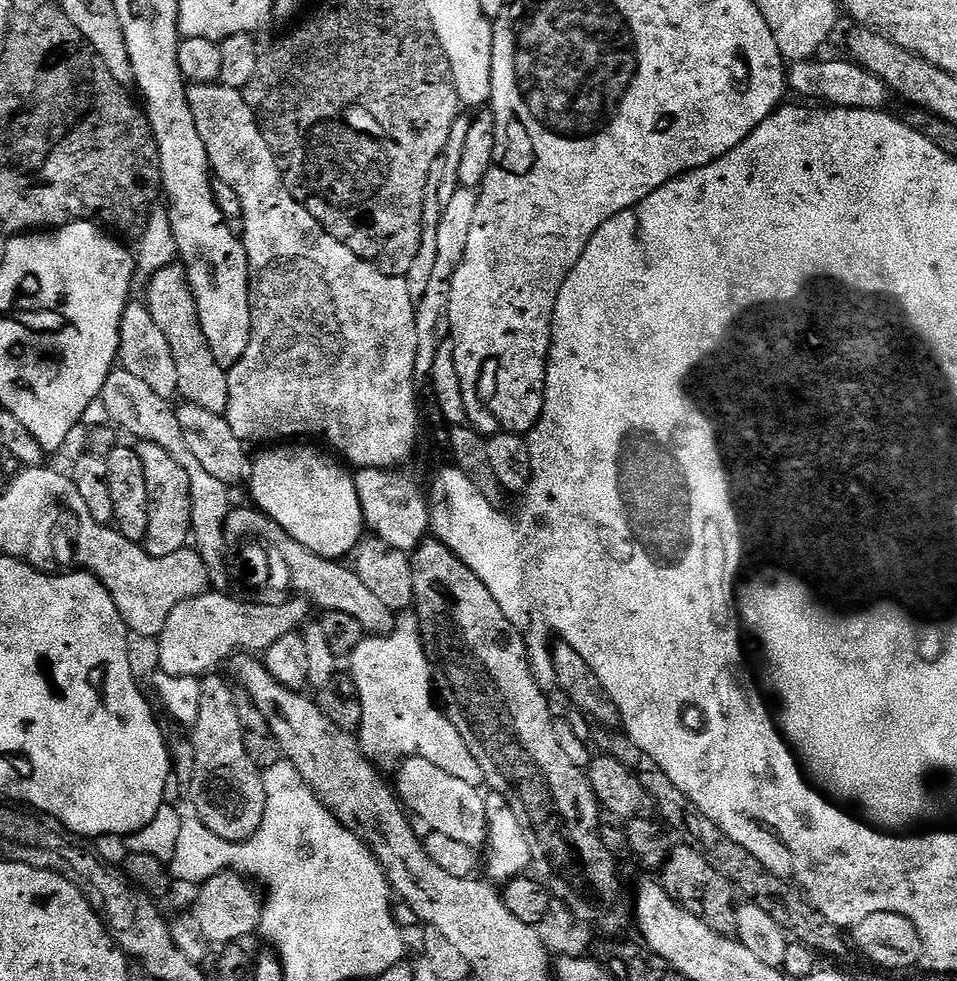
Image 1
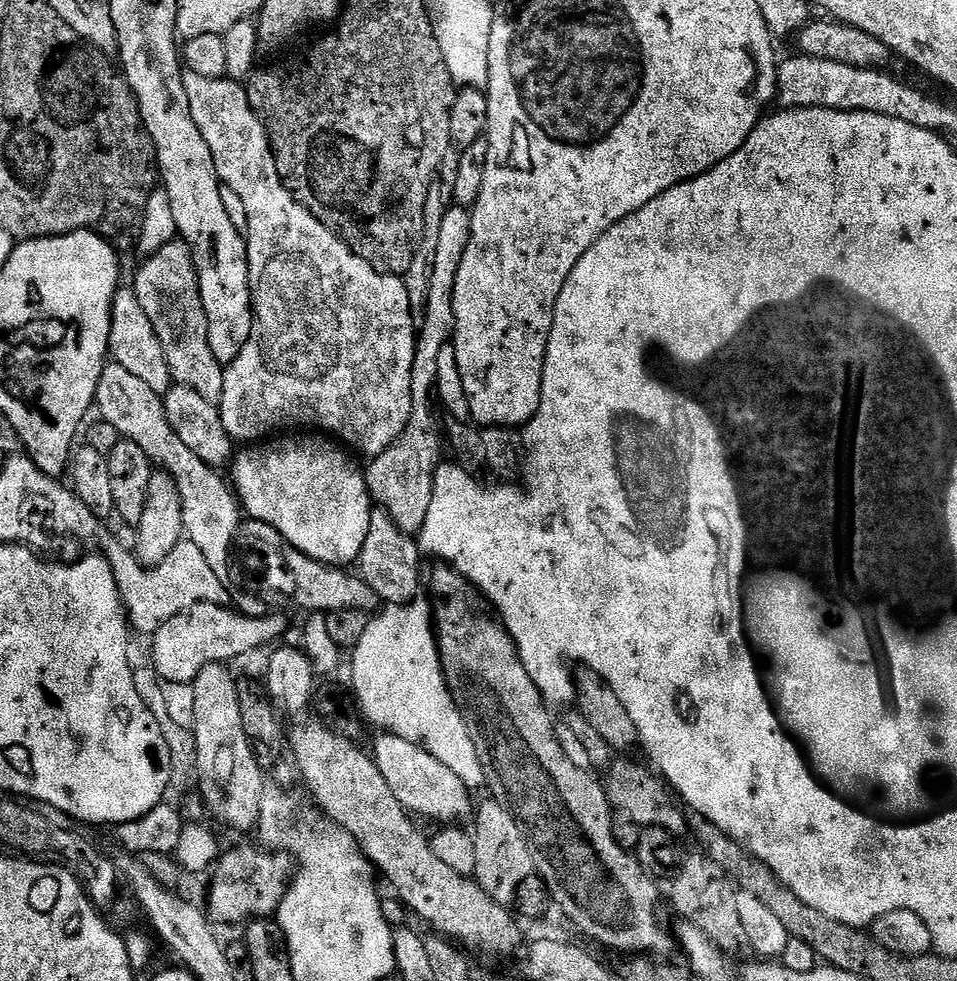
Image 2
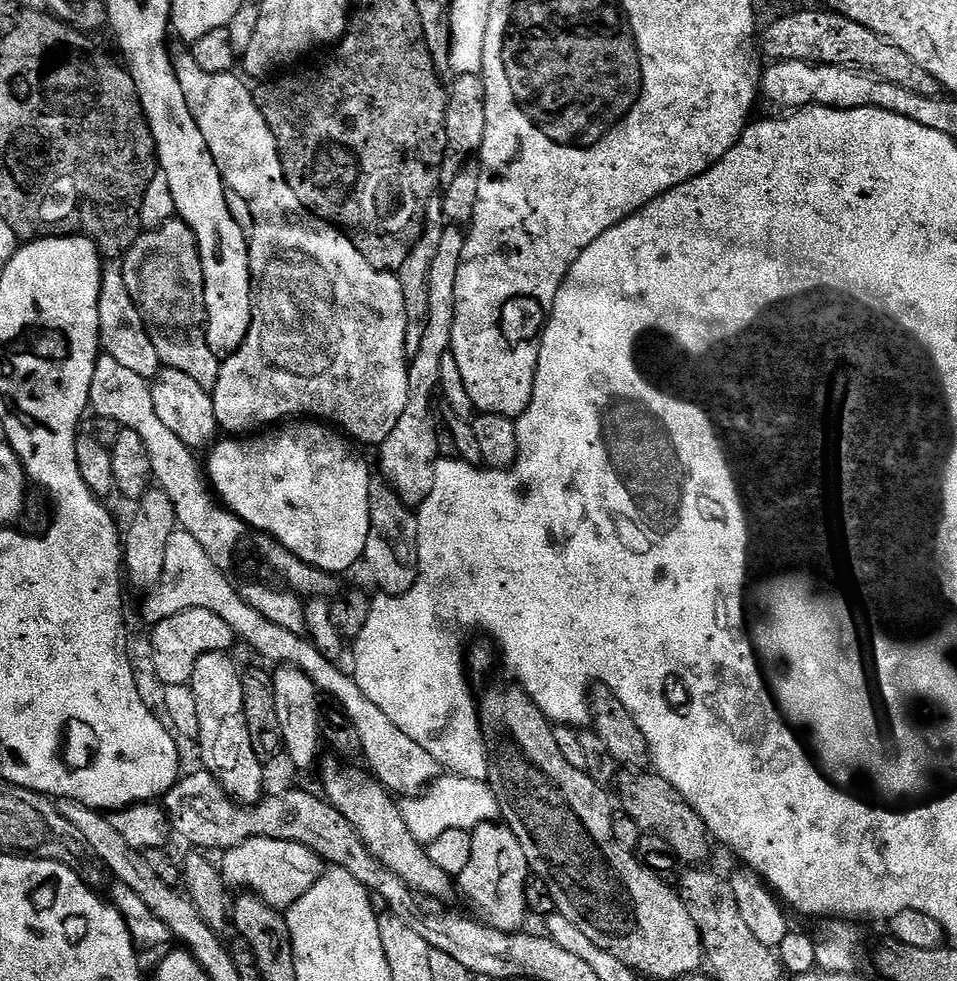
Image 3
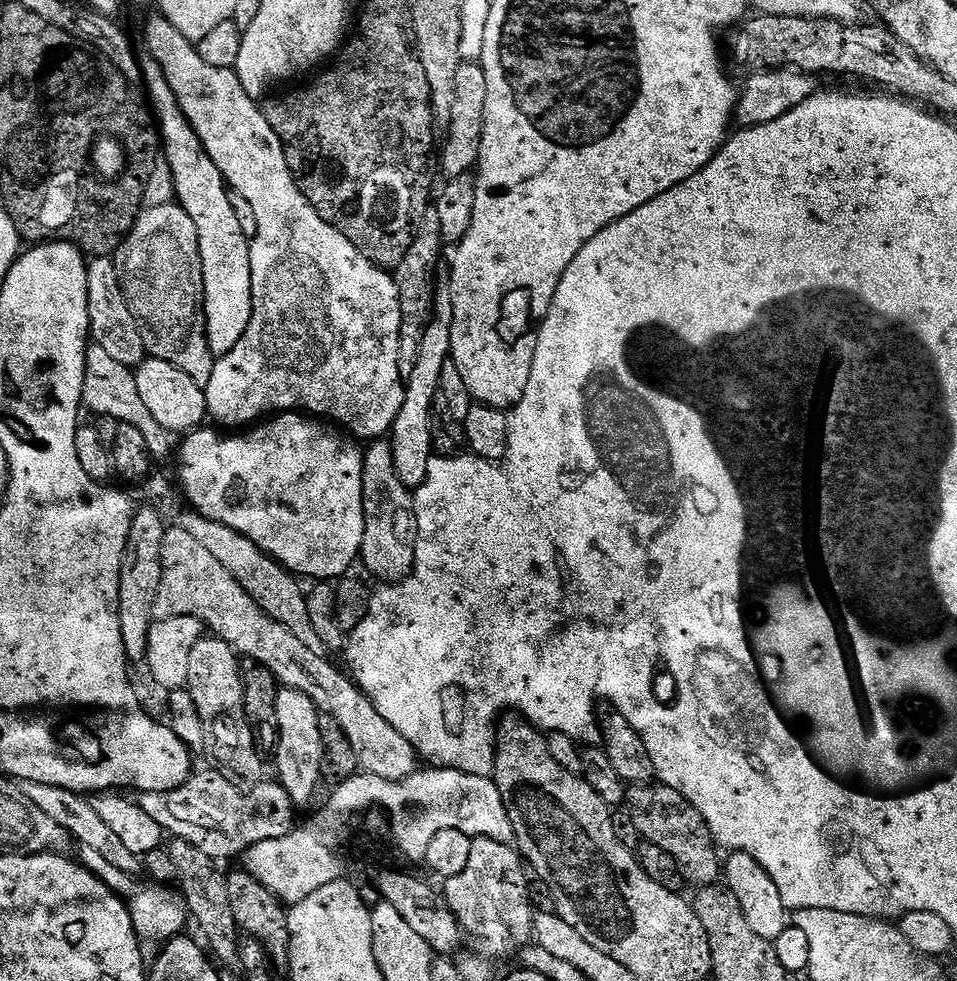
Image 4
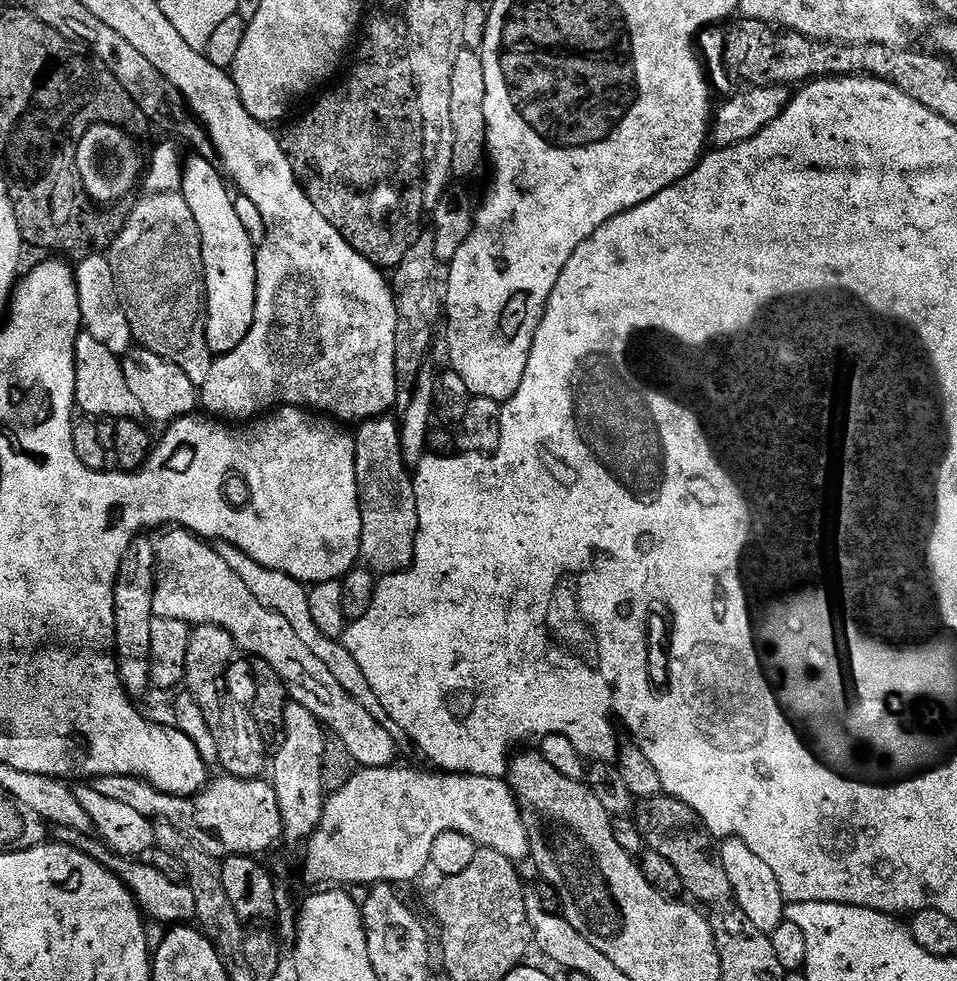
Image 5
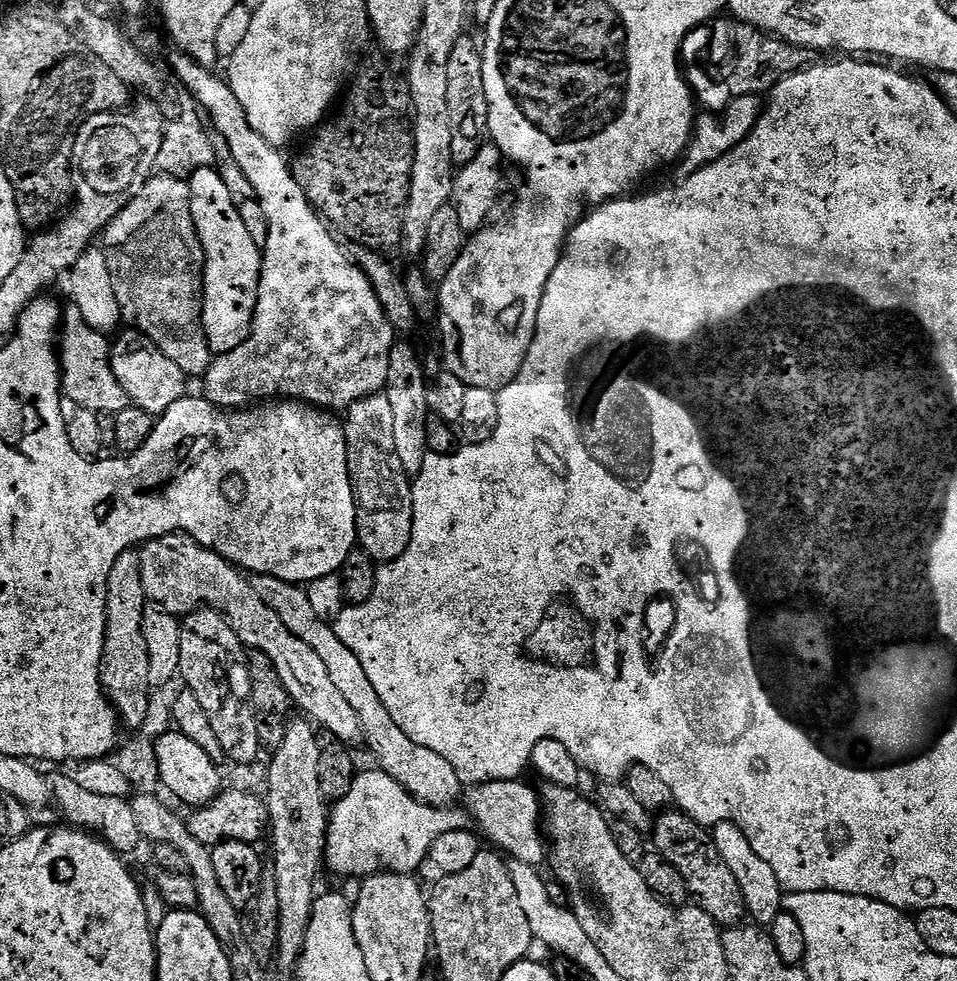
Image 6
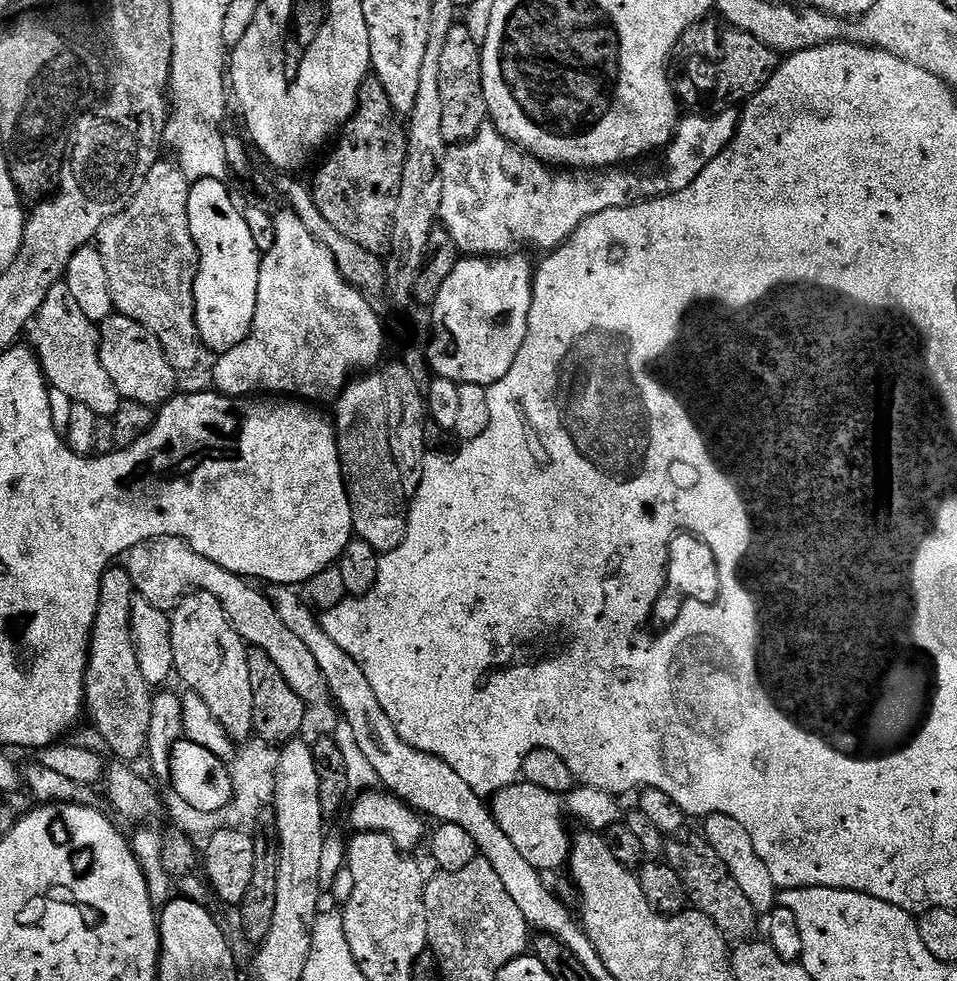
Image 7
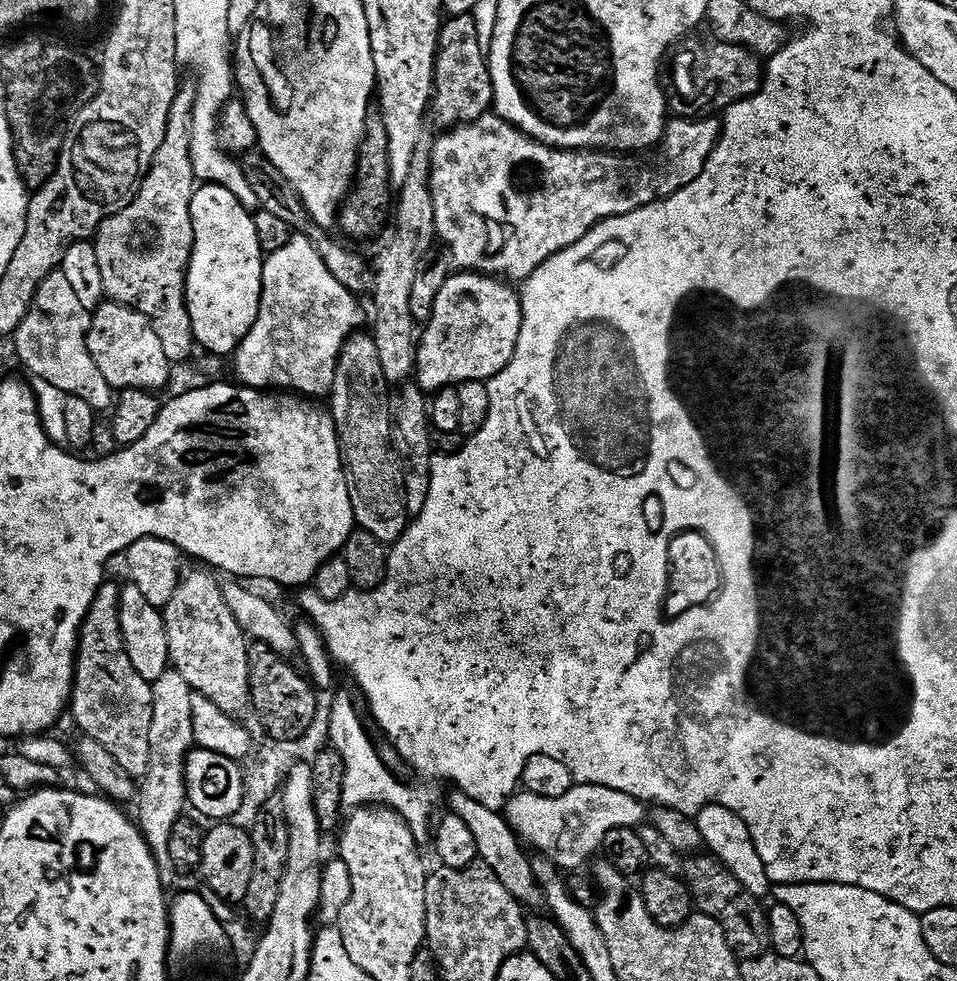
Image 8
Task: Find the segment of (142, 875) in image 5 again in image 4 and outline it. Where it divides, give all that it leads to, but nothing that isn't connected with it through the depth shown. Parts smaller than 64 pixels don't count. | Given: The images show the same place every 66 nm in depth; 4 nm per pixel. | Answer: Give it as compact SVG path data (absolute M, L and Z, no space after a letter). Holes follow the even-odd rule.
M80 844L76 854L79 863L95 873L100 881L126 904L131 921L134 922L136 935L140 937L141 941L167 942L181 935L187 929L185 926L187 923L189 924L190 917L188 906L181 893L155 882L140 882L137 875L111 865L102 854L97 853L91 846Z

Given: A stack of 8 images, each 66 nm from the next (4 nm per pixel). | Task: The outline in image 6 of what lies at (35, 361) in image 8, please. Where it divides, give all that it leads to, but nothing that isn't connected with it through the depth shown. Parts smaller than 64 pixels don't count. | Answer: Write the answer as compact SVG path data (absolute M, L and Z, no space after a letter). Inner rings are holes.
M75 306L63 309L62 335L58 340L58 355L63 395L74 401L77 408L115 414L129 407L130 401L126 390L122 390L118 378L114 378L109 337L90 327Z

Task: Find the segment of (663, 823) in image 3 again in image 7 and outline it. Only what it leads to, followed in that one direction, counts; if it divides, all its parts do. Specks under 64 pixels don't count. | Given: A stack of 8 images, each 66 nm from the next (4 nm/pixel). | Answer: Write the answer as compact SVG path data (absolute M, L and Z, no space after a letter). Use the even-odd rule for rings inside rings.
M669 843L666 848L666 863L683 882L691 907L713 920L729 941L744 942L755 937L752 935L756 932L758 913L754 906L750 906L746 894L742 894L738 882L734 882L734 878L726 870L726 862L722 862L722 858L718 858L712 848L700 846L700 849L696 849L692 844Z

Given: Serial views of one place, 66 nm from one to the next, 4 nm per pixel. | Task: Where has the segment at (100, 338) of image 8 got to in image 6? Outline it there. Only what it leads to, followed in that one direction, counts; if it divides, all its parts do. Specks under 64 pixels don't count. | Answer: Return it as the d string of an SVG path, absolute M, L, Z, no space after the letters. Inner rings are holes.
M121 331L110 348L114 378L118 378L122 390L126 390L129 401L135 407L159 418L166 410L170 410L170 406L174 406L174 402L184 399L185 374L182 370L178 370L178 366L174 366L174 362L170 362L170 358L166 358L166 354L162 354L162 350L158 350L158 346L154 346L154 342L147 340L141 332L128 331Z

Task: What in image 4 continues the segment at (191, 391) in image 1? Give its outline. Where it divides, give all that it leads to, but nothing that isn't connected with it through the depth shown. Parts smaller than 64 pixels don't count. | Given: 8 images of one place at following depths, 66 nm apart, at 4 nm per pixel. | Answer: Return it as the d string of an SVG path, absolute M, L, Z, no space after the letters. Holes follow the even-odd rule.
M176 202L144 208L140 217L136 219L132 232L124 237L120 248L114 253L114 259L124 297L142 334L145 353L153 360L165 360L178 366L178 370L190 374L190 378L194 378L196 384L201 386L208 384L216 360L210 350L206 330L204 267L200 253L198 226L194 226L194 218L190 218L190 214L186 214L186 210Z

